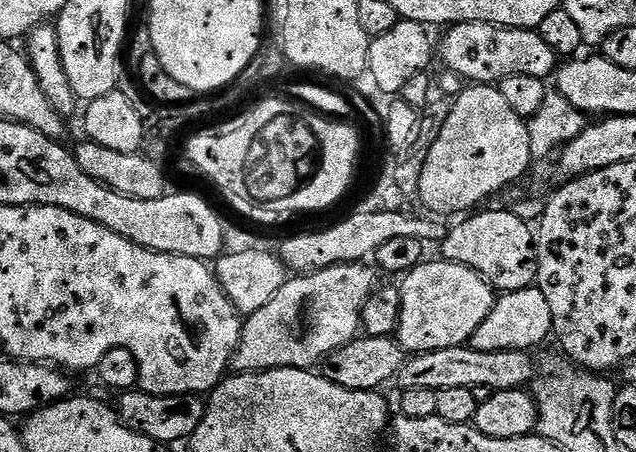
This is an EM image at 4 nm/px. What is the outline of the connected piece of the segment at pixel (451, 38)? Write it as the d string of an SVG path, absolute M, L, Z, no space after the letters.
M468 22L467 24L452 24L445 29L442 36L442 44L437 45L436 52L442 56L441 67L448 72L454 72L462 77L463 81L473 82L478 86L494 86L504 78L512 78L512 74L528 74L528 78L540 78L546 80L555 75L560 64L558 57L540 38L540 34L533 28L501 28L495 24L485 24L484 22Z

